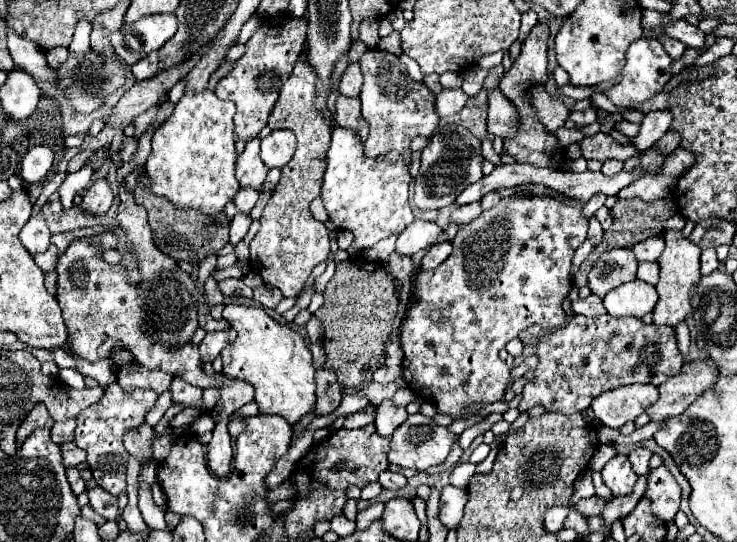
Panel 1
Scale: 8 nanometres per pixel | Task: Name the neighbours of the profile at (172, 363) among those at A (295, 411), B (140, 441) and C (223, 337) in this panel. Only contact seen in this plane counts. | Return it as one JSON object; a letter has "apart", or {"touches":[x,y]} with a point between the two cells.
{"A":{"touches":[243,380]},"B":"apart","C":{"touches":[199,355]}}

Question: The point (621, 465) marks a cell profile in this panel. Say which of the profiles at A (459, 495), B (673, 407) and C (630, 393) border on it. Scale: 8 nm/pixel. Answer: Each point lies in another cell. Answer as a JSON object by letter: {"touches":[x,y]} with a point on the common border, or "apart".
{"A":"apart","B":"apart","C":"apart"}

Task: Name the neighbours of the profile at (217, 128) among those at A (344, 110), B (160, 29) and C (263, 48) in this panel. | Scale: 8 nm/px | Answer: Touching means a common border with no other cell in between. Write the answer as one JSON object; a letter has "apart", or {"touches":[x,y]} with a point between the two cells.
{"A":"apart","B":"apart","C":{"touches":[234,114]}}

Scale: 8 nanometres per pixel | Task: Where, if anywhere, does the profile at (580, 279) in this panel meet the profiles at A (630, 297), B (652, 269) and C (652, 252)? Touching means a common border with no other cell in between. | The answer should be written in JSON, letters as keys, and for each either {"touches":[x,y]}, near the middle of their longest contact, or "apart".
{"A":"apart","B":"apart","C":{"touches":[644,239]}}

